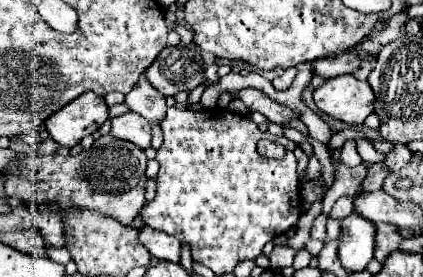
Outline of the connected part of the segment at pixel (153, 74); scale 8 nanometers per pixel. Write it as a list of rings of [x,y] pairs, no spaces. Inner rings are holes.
[[[167,46],[147,68],[147,80],[165,96],[181,90],[193,90],[205,80],[205,62],[199,50],[189,46]]]

